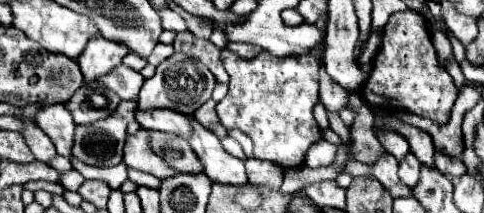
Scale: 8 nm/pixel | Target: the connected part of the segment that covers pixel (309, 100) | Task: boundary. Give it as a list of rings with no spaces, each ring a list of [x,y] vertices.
[[[320,47],[308,51],[306,55],[288,55],[288,57],[274,57],[268,51],[260,51],[254,59],[230,57],[230,51],[222,49],[220,59],[230,75],[230,83],[228,83],[228,95],[216,105],[220,123],[226,129],[240,129],[242,133],[246,133],[254,143],[254,157],[272,161],[282,167],[302,165],[308,147],[322,139],[320,127],[312,119],[312,107],[314,103],[319,102],[319,73],[322,67],[320,57],[322,57]]]

